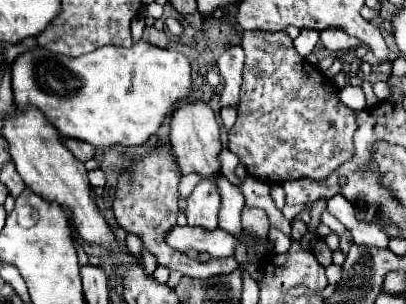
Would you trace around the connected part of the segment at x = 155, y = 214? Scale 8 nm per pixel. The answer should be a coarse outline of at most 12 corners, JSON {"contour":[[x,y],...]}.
{"contour":[[170,143],[118,177],[112,209],[160,265],[190,277],[238,269],[164,243],[176,225],[182,173]]}

